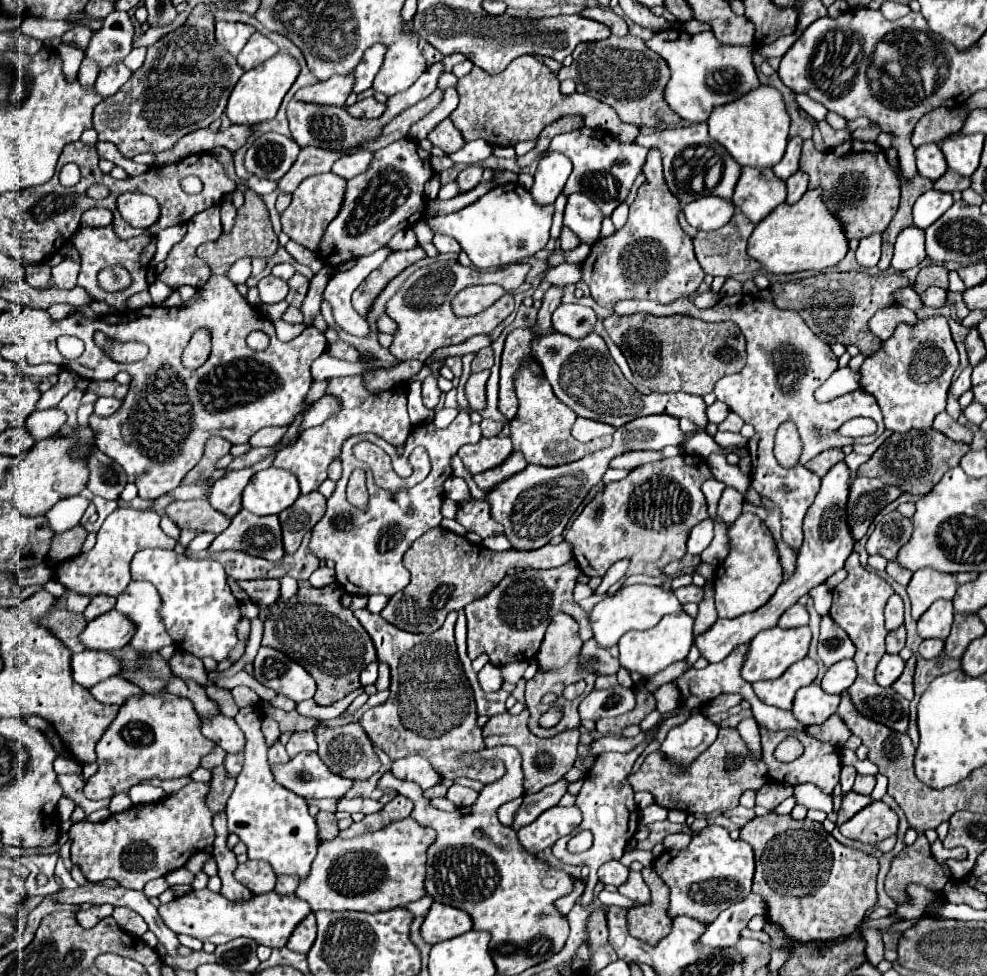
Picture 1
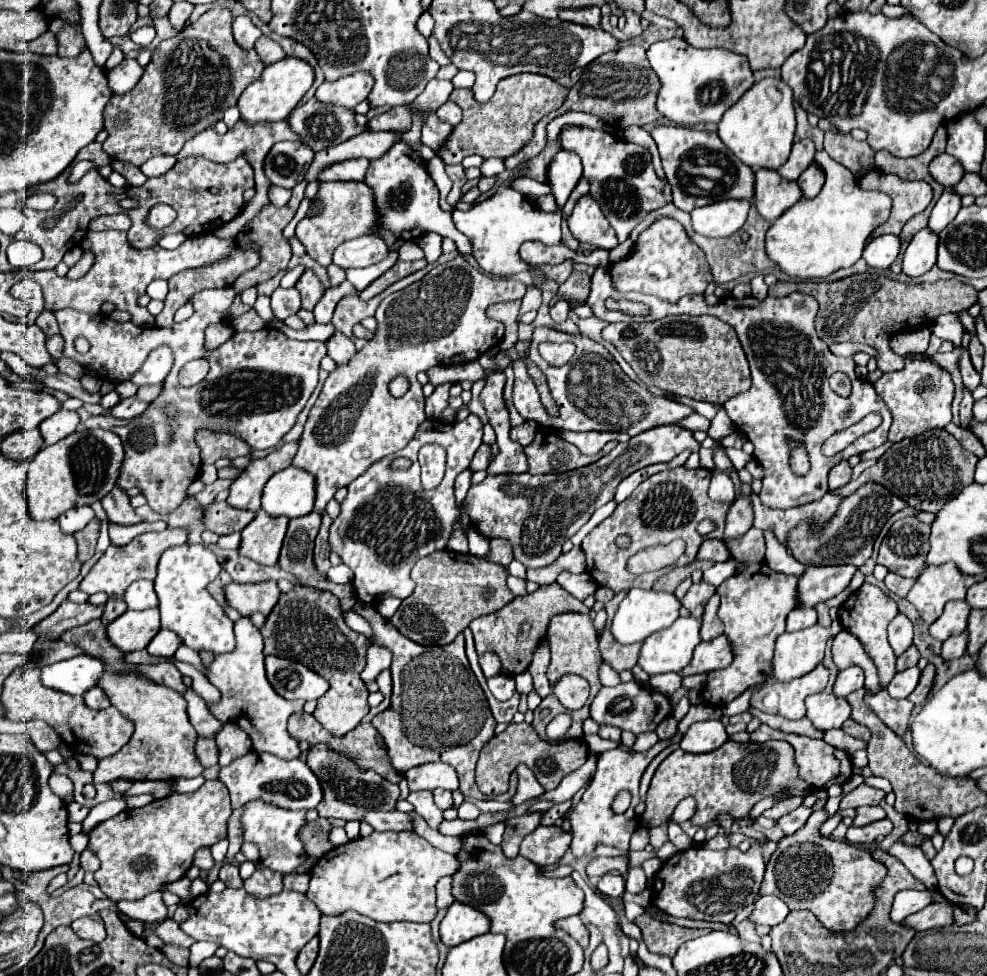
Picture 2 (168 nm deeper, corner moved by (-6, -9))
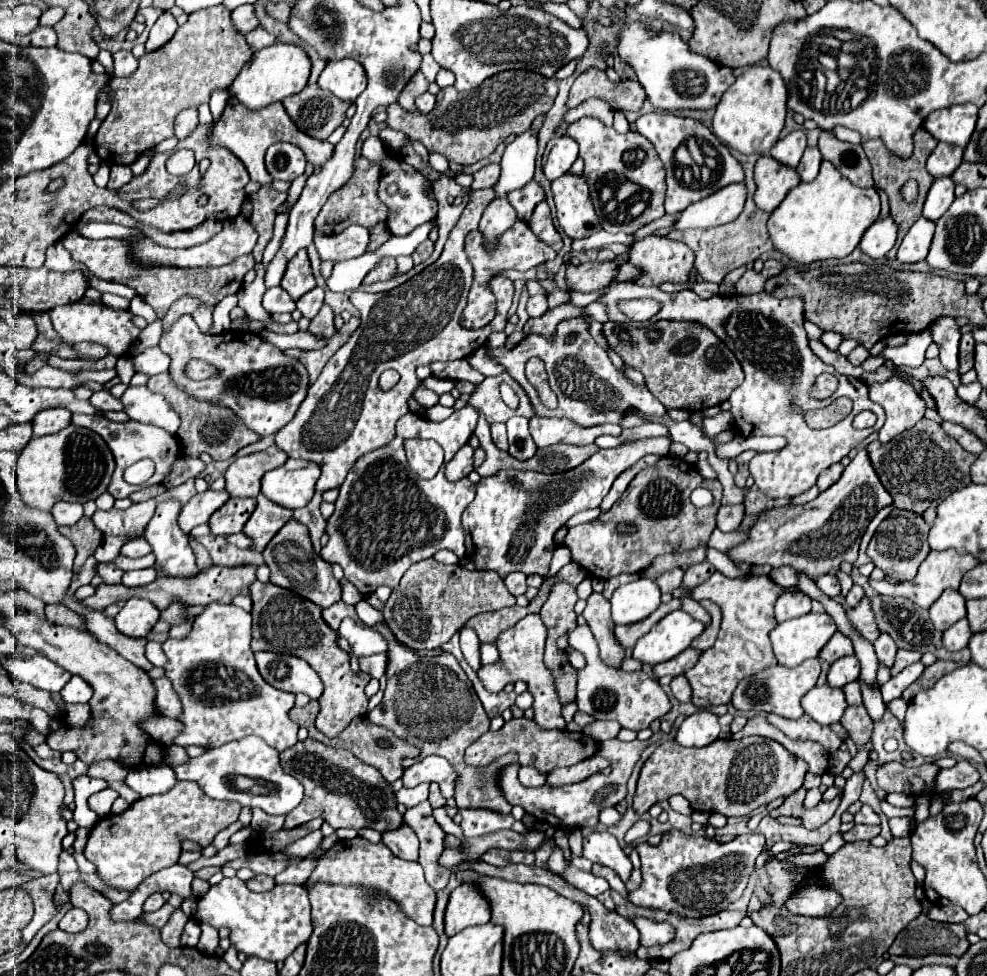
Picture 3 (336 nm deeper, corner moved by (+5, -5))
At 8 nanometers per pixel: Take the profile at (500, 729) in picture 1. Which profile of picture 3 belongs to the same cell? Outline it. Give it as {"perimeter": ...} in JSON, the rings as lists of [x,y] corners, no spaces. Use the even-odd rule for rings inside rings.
{"perimeter":[[[526,717],[512,718],[506,722],[498,732],[486,732],[482,738],[478,738],[468,750],[466,750],[466,762],[474,766],[486,766],[494,758],[506,754],[506,752],[518,752],[522,766],[534,766],[540,772],[552,772],[558,766],[572,766],[578,764],[598,752],[598,742],[582,732],[568,732],[568,730],[546,730],[540,728],[534,719]]]}

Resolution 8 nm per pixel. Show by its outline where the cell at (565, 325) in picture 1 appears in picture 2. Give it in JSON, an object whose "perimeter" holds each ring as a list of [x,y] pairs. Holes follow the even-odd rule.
{"perimeter":[[[555,302],[551,308],[551,318],[553,322],[565,322],[567,320],[567,314],[569,314],[569,304],[567,302]]]}

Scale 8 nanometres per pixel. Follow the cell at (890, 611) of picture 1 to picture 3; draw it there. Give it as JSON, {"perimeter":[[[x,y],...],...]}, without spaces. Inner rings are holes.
{"perimeter":[[[880,634],[880,638],[874,642],[874,648],[876,648],[878,662],[884,664],[886,668],[892,668],[894,656],[896,656],[896,650],[898,650],[896,644],[894,644],[894,640],[888,634]]]}

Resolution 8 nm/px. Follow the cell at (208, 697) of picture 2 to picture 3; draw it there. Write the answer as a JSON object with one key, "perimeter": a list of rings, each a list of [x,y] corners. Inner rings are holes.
{"perimeter":[[[148,640],[146,642],[146,658],[154,664],[154,666],[164,666],[166,664],[166,654],[162,652],[162,644]]]}

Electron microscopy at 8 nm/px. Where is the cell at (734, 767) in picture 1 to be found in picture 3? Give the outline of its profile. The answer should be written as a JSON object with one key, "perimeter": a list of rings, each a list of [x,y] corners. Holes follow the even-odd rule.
{"perimeter":[[[762,736],[742,740],[716,740],[704,748],[684,748],[674,738],[664,740],[644,762],[634,794],[634,812],[646,814],[650,806],[682,794],[694,812],[718,812],[726,818],[748,816],[752,810],[770,804],[780,796],[790,796],[802,786],[808,764],[784,752],[784,748]]]}

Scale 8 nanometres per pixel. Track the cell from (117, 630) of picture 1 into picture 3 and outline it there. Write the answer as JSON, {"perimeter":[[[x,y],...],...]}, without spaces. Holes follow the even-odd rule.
{"perimeter":[[[130,598],[114,620],[116,628],[120,628],[122,634],[132,638],[144,638],[158,622],[158,618],[160,610],[152,602],[144,598]]]}

